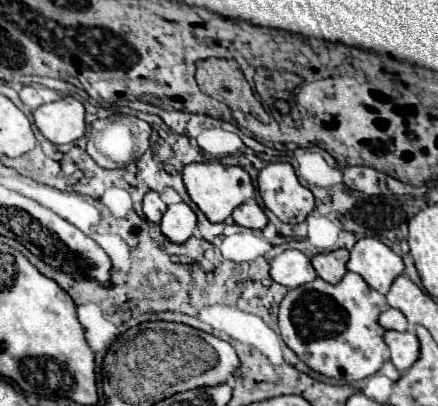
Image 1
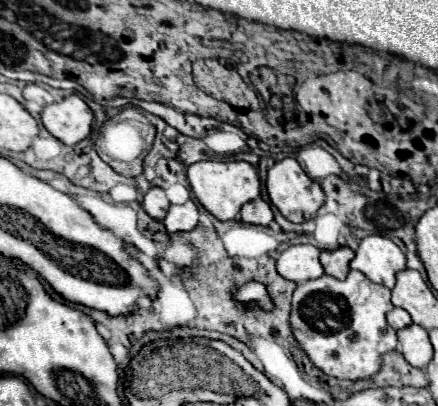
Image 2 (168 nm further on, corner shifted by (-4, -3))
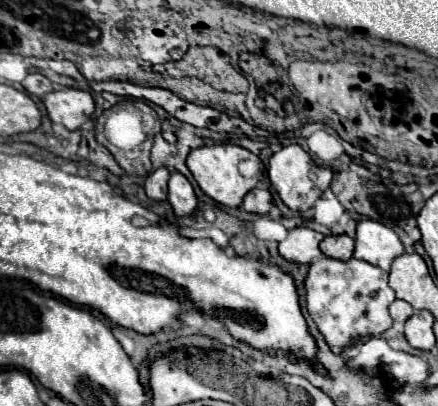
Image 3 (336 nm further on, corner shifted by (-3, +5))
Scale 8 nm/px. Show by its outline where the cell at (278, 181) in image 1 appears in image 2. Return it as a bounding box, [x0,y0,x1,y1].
[266,158,324,222]

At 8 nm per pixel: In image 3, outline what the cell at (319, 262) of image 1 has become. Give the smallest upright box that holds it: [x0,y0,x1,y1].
[321,234,355,262]

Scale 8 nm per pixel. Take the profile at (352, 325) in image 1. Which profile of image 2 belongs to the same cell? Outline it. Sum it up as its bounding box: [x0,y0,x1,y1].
[292,270,396,380]

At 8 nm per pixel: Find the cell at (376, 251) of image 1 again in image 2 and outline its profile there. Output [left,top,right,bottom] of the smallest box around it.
[350,234,406,288]

